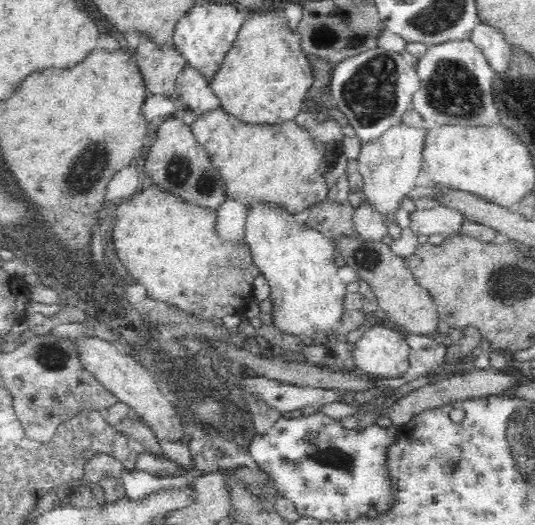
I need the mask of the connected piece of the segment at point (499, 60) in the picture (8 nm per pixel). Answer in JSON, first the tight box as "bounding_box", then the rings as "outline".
{"bounding_box":[471,23,510,73],"outline":[[[479,23],[471,33],[472,42],[481,49],[495,73],[505,72],[510,63],[510,44],[498,27]]]}

